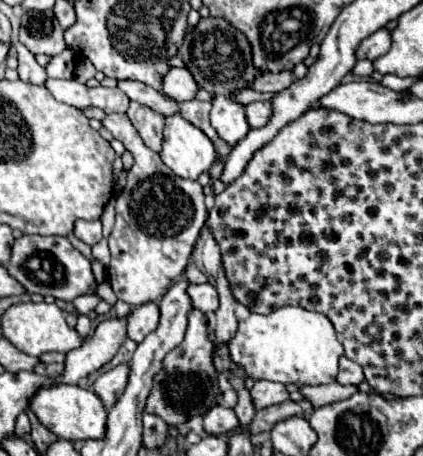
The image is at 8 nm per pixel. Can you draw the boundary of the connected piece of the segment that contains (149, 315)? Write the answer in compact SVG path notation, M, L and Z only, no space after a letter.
M154 302L136 306L128 314L128 320L126 320L126 336L130 340L134 340L134 342L140 342L152 330L158 328L158 320L160 320L160 310L158 310L158 306Z

